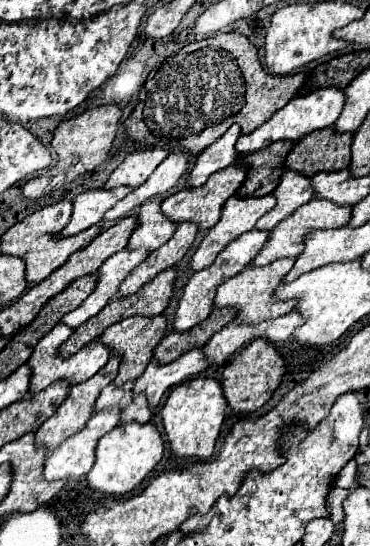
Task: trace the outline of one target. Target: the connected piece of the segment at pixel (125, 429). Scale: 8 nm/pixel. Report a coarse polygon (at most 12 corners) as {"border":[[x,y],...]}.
{"border":[[155,424],[105,434],[89,488],[127,494],[163,458]]}

